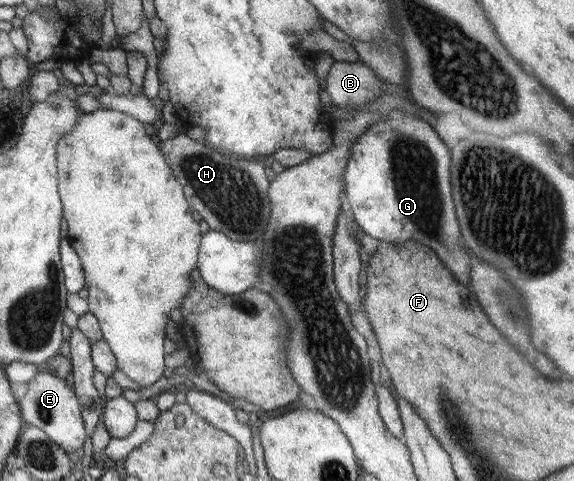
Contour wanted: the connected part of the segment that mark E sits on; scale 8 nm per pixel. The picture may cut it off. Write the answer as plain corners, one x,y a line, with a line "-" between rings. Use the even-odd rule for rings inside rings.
39,367
27,385
27,390
18,403
23,424
42,430
49,440
71,457
79,455
83,444
84,424
69,379
57,378
46,368

